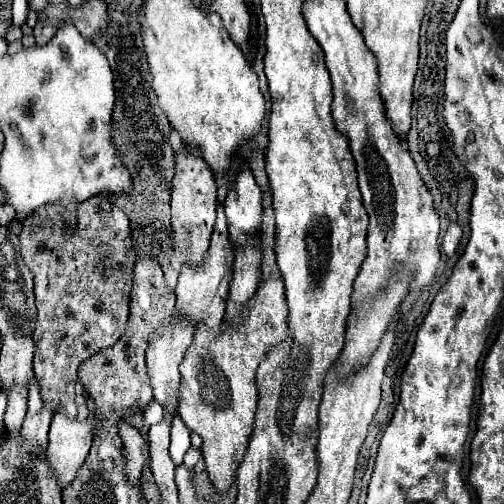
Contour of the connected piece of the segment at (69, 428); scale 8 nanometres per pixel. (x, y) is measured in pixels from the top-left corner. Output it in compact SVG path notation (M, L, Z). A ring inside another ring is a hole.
M63 412L53 416L47 460L61 488L67 488L67 484L73 482L77 470L85 462L93 442L93 432L95 424L89 420L69 420Z

